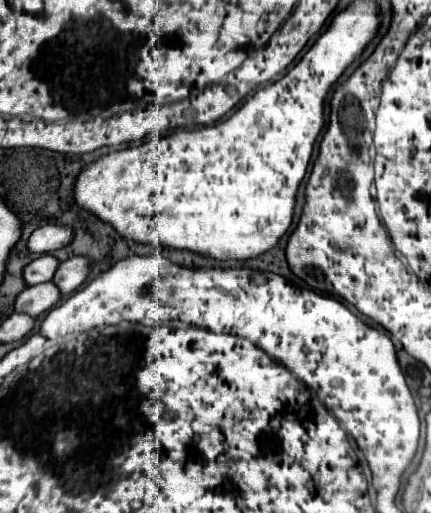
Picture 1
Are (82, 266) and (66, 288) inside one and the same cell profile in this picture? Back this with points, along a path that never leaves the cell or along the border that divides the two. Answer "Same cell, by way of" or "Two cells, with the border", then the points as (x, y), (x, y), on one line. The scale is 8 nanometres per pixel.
Same cell, by way of (76, 277)

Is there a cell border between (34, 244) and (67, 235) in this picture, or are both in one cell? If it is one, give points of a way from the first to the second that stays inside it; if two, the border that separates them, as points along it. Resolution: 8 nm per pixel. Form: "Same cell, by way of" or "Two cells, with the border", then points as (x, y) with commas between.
Same cell, by way of (51, 238)

